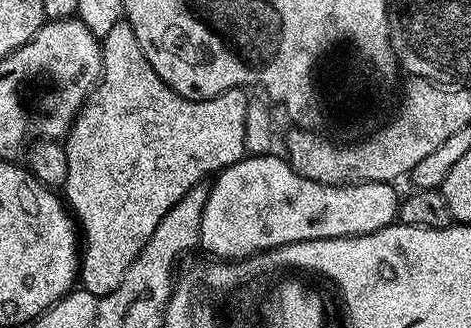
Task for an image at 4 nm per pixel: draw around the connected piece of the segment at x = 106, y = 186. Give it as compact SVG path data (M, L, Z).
M124 19L118 21L112 27L112 31L108 31L106 37L101 38L101 43L102 76L98 78L93 93L86 98L82 108L75 115L73 123L70 124L70 131L64 138L64 148L68 155L68 179L64 186L64 200L71 214L76 218L77 224L80 226L81 236L84 238L84 244L80 249L81 288L87 293L103 297L112 291L116 291L116 287L120 287L120 279L124 279L128 267L136 259L136 255L140 255L144 243L148 243L148 239L152 239L152 231L156 231L160 219L164 219L164 215L168 215L168 211L176 202L184 199L184 195L192 187L203 184L207 179L221 173L232 163L236 163L247 156L244 147L244 119L246 118L248 97L245 97L247 94L243 90L229 89L212 99L193 101L180 96L176 91L172 91L172 87L168 87L168 83L164 83L164 79L160 79L160 75L156 75L156 71L152 71L152 63L148 63L148 59L136 39L136 31L132 31L132 27Z

